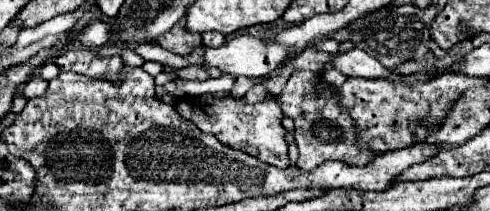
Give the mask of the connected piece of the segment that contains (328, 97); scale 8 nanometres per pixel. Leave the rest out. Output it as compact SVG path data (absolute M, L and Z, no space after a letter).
M293 71L287 81L293 87L287 87L279 97L279 105L283 115L295 121L295 143L299 147L297 167L311 171L317 165L333 159L341 159L349 165L365 165L375 157L371 149L363 149L355 143L355 125L349 113L339 105L337 89L321 79L319 73L313 71Z

